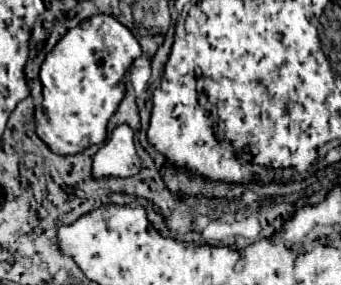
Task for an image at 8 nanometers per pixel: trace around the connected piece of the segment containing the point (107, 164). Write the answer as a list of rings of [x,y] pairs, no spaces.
[[[117,125],[111,137],[93,157],[93,177],[119,177],[127,179],[137,175],[141,169],[139,157],[133,145],[133,131],[129,125]]]

